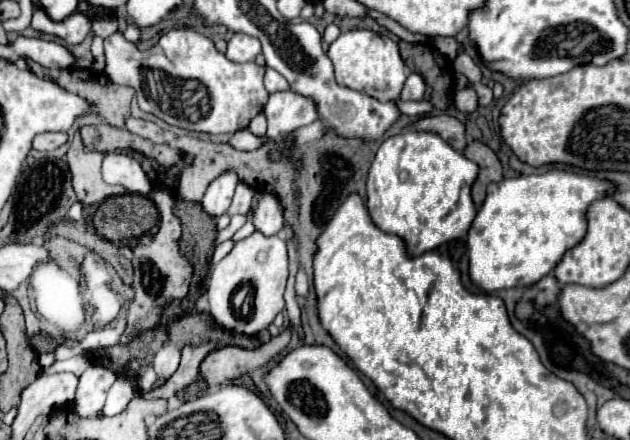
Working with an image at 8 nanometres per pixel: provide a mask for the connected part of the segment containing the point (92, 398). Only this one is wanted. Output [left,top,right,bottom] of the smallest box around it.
[73,364,117,418]

